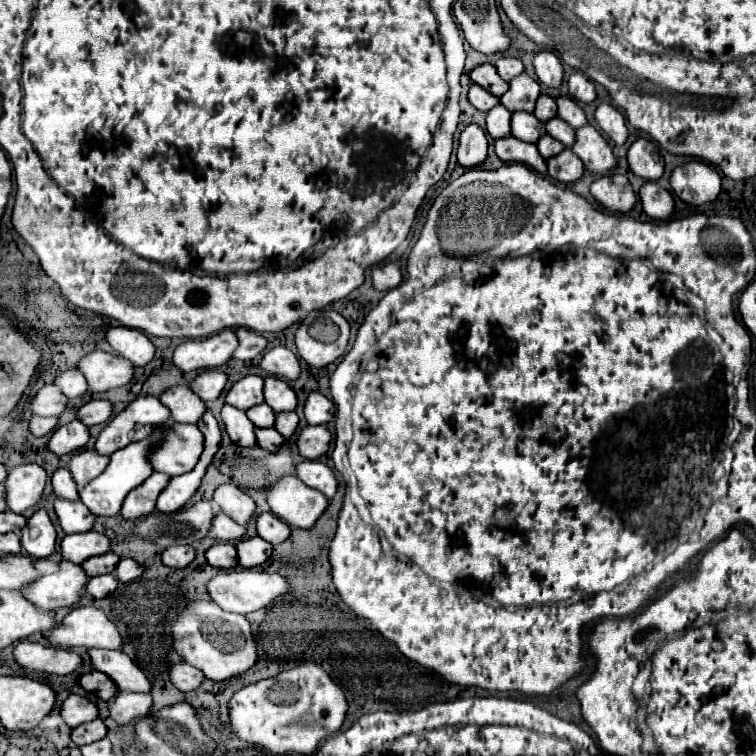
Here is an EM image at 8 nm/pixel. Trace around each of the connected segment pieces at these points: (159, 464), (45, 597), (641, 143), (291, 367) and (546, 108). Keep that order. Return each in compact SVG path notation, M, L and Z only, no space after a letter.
M173 422L163 442L155 448L155 454L151 454L151 464L157 472L171 476L191 472L201 458L203 442L205 438L197 426Z
M63 560L55 574L47 574L39 578L39 582L27 586L23 594L43 610L71 608L81 600L87 582L89 576L83 572L81 566Z
M639 138L631 144L629 152L627 152L627 158L629 158L629 168L635 176L643 178L643 180L649 180L649 182L655 182L663 176L665 172L665 162L663 158L659 156L659 148L655 142L651 140L645 140L645 138Z
M277 346L265 352L263 360L261 360L261 368L275 378L281 378L285 382L293 382L299 378L301 374L301 364L299 358L295 356L295 352L291 352L285 346Z
M541 96L537 106L535 106L535 112L533 112L541 122L549 122L551 118L557 116L557 106L555 106L555 98L551 96Z

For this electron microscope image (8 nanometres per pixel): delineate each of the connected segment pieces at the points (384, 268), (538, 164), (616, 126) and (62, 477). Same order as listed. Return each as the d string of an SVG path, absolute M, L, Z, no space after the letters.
M397 262L379 264L379 266L373 268L371 278L373 278L373 286L377 290L391 290L391 288L395 288L395 286L399 286L403 282L401 266Z
M503 138L495 142L495 152L503 162L521 162L529 168L533 168L535 172L547 176L547 162L545 158L537 152L535 144L527 144L527 142L519 142L517 138Z
M601 102L601 104L597 106L595 120L597 120L597 124L601 126L601 130L603 130L617 146L623 146L623 144L627 142L629 132L627 132L627 126L625 126L625 118L623 118L623 114L621 114L615 106L611 106L611 104L607 104L607 102Z
M59 468L59 470L53 474L51 482L53 482L53 490L55 490L55 494L57 494L59 498L65 498L65 500L71 500L71 502L79 500L77 484L75 484L75 480L71 478L71 472L69 472L67 468Z

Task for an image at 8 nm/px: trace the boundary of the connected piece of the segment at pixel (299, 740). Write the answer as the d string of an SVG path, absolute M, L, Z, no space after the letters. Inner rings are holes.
M301 664L275 678L249 684L229 700L231 730L249 744L259 744L269 752L311 754L321 740L333 736L347 714L347 698L329 674L315 664ZM313 714L313 726L301 726L299 718Z

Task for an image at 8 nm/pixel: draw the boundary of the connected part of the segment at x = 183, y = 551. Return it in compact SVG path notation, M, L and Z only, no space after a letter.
M169 546L163 550L163 562L173 568L185 568L195 560L193 546Z

